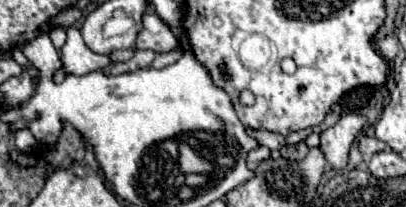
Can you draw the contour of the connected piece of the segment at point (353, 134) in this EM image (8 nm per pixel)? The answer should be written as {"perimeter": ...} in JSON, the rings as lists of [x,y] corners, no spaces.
{"perimeter":[[[351,112],[351,114],[343,114],[335,126],[321,132],[319,148],[333,168],[343,170],[347,166],[349,150],[363,126],[365,126],[365,118],[361,114]]]}

